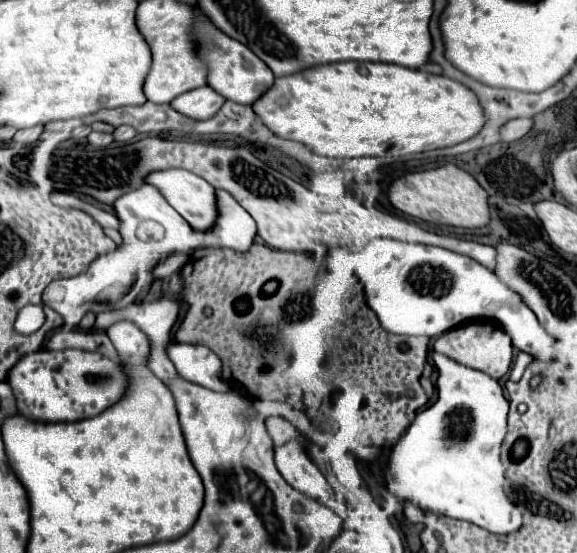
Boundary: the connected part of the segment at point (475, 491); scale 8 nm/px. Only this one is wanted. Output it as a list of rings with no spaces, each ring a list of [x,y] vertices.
[[[434,352],[432,358],[438,370],[438,400],[430,408],[416,414],[414,422],[402,436],[402,442],[392,448],[392,480],[388,488],[396,498],[412,500],[424,510],[474,522],[494,534],[514,532],[518,530],[520,520],[498,520],[498,454],[506,434],[508,400],[504,398],[500,384],[488,374],[482,374],[480,370],[470,370],[438,352]]]

